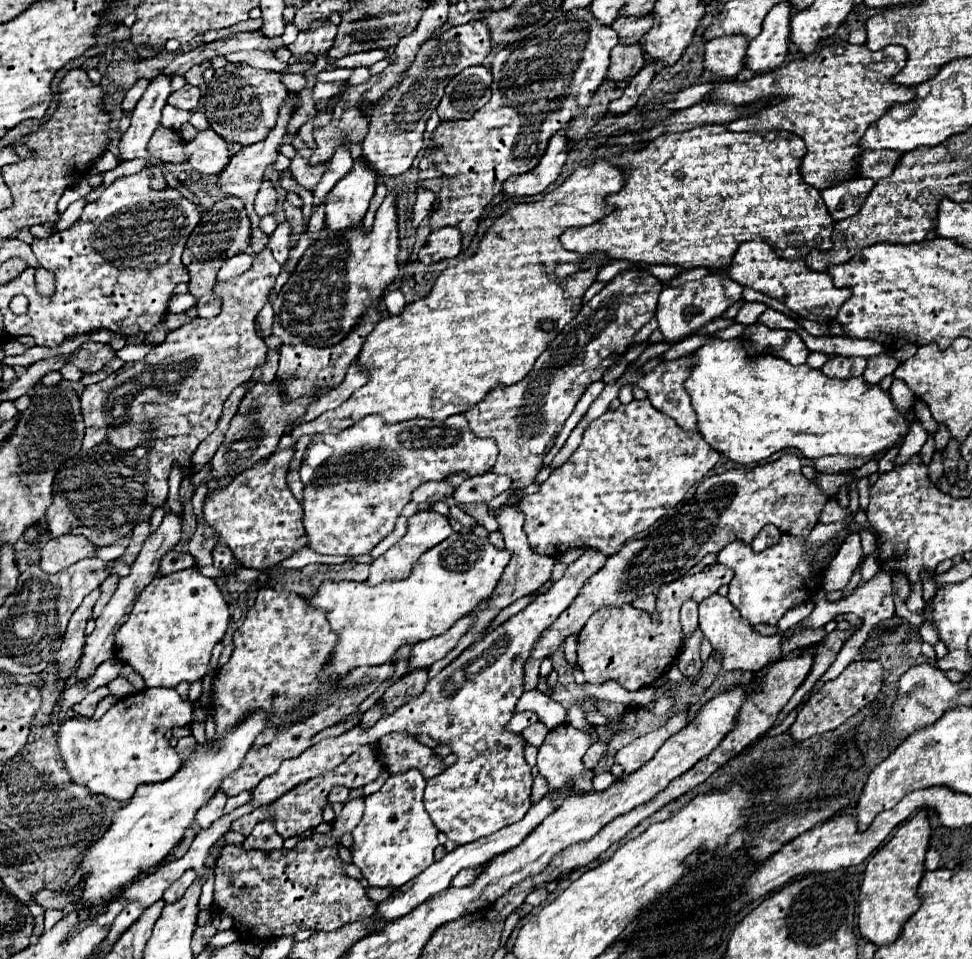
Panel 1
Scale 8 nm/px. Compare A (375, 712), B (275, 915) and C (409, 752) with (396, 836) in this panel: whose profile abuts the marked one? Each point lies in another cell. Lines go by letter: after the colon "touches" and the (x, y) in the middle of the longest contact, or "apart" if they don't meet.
A: apart
B: touches (362, 815)
C: touches (410, 770)

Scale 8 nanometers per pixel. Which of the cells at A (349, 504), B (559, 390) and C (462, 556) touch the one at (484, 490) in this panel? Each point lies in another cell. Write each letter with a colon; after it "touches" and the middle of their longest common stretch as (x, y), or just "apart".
A: touches (480, 474)
B: touches (506, 475)
C: apart

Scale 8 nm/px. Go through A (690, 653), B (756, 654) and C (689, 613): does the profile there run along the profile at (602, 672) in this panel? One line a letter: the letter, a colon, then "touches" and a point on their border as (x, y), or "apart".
A: touches (679, 653)
B: touches (708, 596)
C: touches (679, 616)

